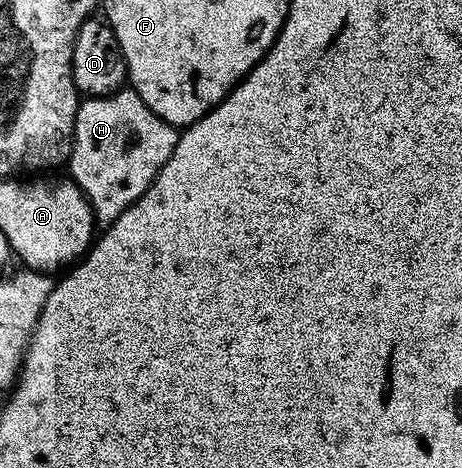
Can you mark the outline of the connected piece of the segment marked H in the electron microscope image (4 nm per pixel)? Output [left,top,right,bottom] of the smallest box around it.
[69,88,179,223]

